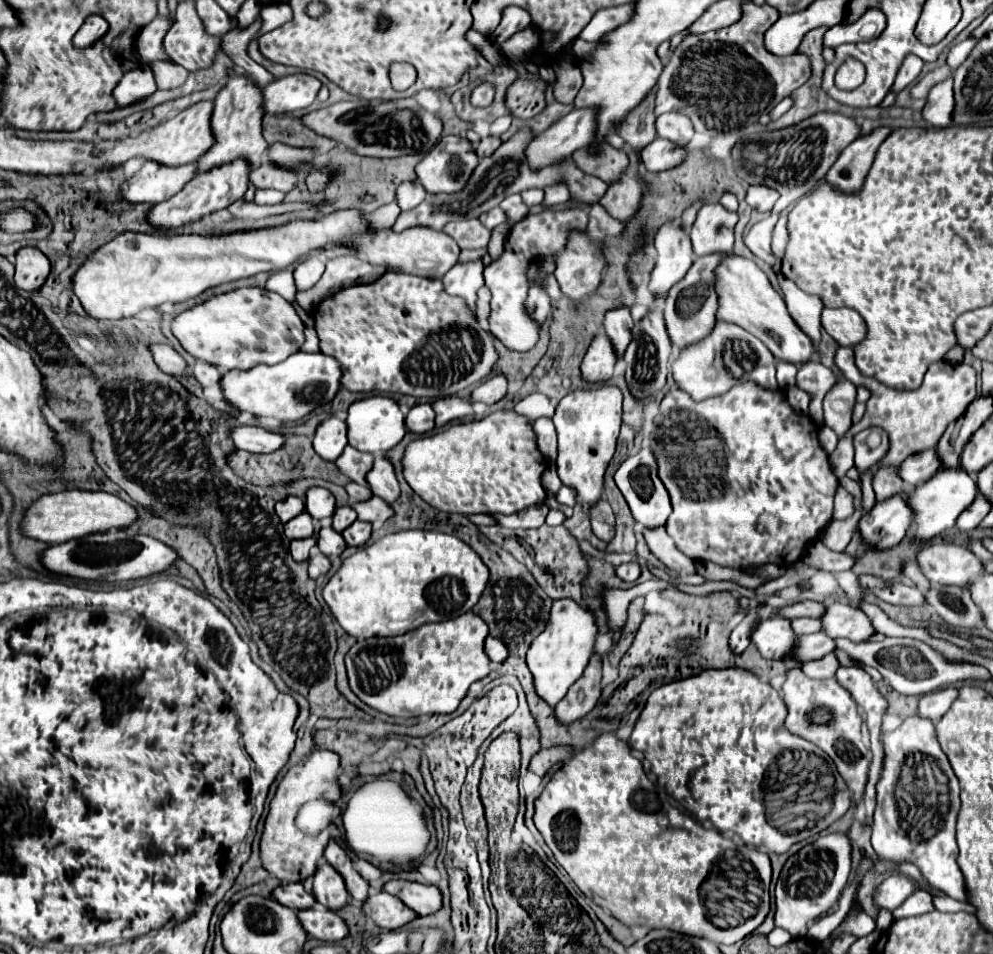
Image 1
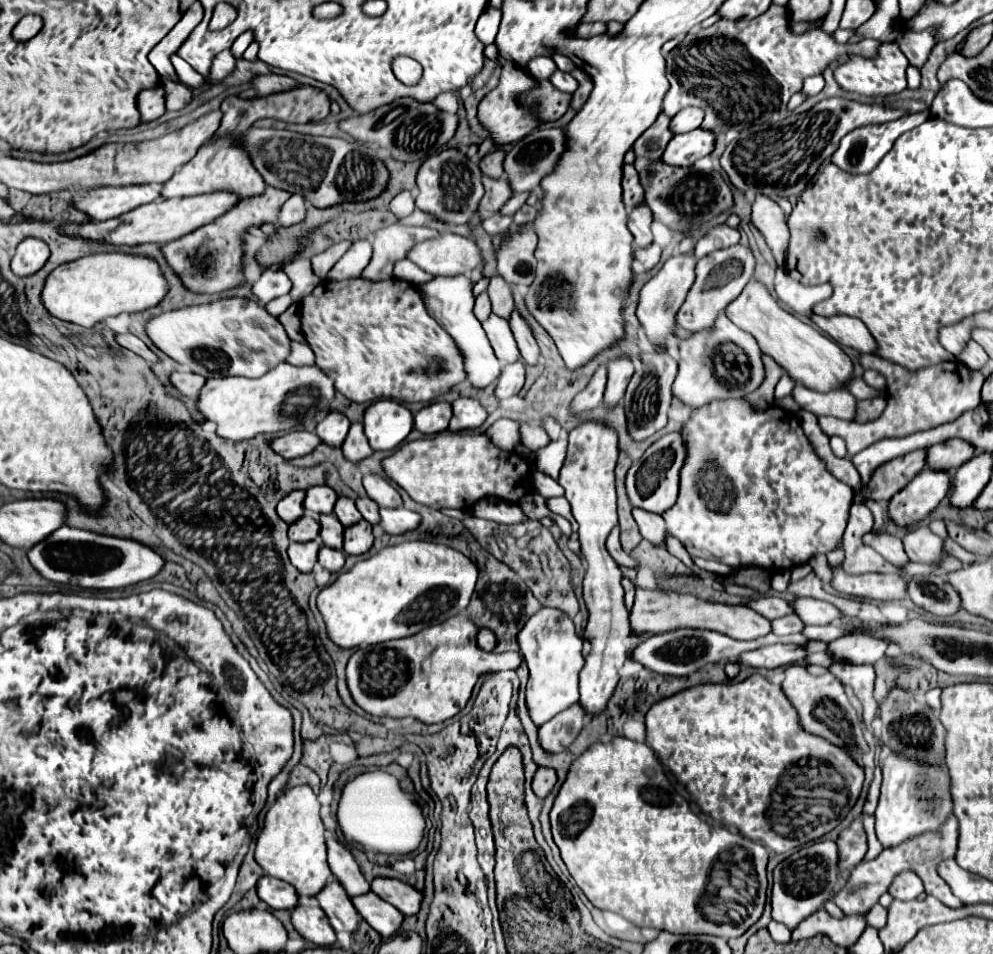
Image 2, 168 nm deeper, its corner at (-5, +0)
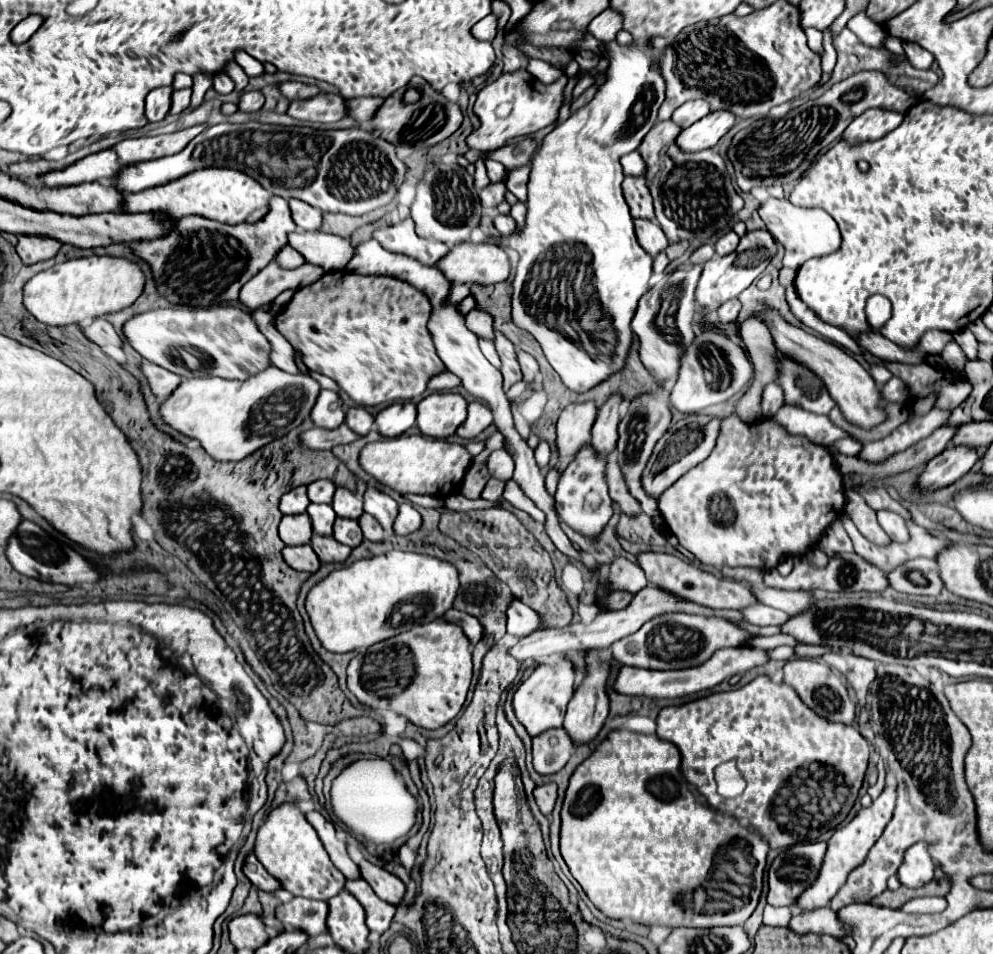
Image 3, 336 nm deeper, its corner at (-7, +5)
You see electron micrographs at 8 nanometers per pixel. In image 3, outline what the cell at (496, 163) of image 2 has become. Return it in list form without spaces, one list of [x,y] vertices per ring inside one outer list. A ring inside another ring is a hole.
[[[486,160],[486,168],[488,168],[488,178],[490,178],[492,184],[506,180],[506,168],[504,168],[504,164],[500,164],[496,160]]]

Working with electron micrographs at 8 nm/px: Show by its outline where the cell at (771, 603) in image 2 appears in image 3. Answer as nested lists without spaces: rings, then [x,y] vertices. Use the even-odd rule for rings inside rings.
[[[640,552],[638,554],[638,564],[642,566],[646,578],[650,580],[650,584],[654,586],[662,586],[662,588],[668,588],[680,596],[684,596],[686,600],[690,602],[696,602],[700,606],[708,606],[708,608],[714,608],[714,610],[720,610],[720,608],[744,608],[744,606],[750,606],[754,604],[754,598],[748,590],[746,584],[742,582],[734,582],[734,580],[728,580],[728,578],[718,578],[674,554],[664,554],[664,552]]]

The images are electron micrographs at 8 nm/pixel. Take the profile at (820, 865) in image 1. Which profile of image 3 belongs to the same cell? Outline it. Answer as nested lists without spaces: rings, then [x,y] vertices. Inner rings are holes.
[[[800,842],[780,852],[768,870],[768,904],[790,906],[802,888],[818,876],[826,842]]]

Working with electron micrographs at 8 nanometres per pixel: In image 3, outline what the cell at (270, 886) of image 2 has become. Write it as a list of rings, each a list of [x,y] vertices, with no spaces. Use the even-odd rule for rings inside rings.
[[[248,854],[248,856],[246,856],[244,868],[242,868],[244,874],[246,874],[246,878],[248,878],[256,888],[260,888],[260,890],[264,890],[264,892],[274,892],[274,890],[278,890],[280,884],[272,880],[272,876],[262,868],[262,864],[260,864],[260,862],[252,862],[252,864],[248,866],[248,858],[256,858],[256,856],[254,856],[254,854]]]

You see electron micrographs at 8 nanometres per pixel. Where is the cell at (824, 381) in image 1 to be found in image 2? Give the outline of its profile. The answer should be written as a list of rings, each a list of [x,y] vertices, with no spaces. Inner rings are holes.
[[[850,377],[846,389],[848,389],[856,399],[872,399],[872,397],[878,395],[878,391],[872,389],[872,387],[868,387],[860,377]]]

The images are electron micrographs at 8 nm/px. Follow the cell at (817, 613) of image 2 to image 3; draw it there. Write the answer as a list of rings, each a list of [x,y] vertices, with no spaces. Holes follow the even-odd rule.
[[[750,586],[750,592],[760,604],[772,606],[790,616],[796,616],[798,612],[806,612],[806,608],[810,608],[810,604],[814,602],[810,592],[790,592],[790,590],[778,590],[778,588],[766,588],[766,586],[764,588]]]

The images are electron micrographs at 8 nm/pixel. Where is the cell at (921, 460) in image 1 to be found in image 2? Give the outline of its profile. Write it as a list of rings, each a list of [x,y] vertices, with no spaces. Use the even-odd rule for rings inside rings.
[[[948,439],[944,443],[936,443],[928,449],[926,455],[926,465],[932,471],[944,471],[948,475],[954,475],[954,471],[964,465],[968,459],[972,459],[974,449],[972,445],[958,441],[958,439]]]

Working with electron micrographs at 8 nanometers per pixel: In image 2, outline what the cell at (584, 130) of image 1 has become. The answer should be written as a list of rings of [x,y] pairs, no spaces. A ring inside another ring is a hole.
[[[558,127],[536,129],[524,139],[520,139],[518,143],[514,143],[508,149],[506,161],[504,161],[504,171],[512,181],[512,189],[516,189],[516,193],[522,193],[522,191],[534,191],[536,187],[540,187],[540,181],[556,169],[556,161],[560,161],[560,157],[564,155],[564,149],[566,149],[566,135],[564,135],[564,129],[558,129]]]

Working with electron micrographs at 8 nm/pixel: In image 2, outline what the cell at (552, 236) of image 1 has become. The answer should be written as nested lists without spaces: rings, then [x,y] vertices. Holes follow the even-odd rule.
[[[492,313],[484,323],[482,323],[484,331],[488,333],[488,339],[492,341],[492,347],[494,347],[494,353],[496,357],[500,359],[502,365],[508,365],[508,363],[516,363],[520,359],[520,349],[514,341],[514,333],[510,329],[510,323],[508,319]]]

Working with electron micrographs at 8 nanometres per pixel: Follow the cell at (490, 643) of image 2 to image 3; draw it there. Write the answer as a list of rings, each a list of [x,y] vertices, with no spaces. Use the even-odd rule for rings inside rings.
[[[450,608],[442,618],[444,618],[446,622],[452,622],[452,624],[460,626],[460,628],[462,628],[462,632],[466,634],[466,638],[468,638],[472,644],[476,644],[476,642],[480,640],[480,636],[482,636],[482,626],[478,624],[478,620],[476,620],[474,616],[466,614],[466,612],[460,612],[460,610]]]

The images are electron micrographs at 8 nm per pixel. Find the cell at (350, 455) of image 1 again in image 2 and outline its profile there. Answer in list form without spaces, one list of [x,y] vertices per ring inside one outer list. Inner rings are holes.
[[[352,423],[350,425],[350,433],[348,433],[348,437],[342,445],[342,453],[354,465],[358,465],[362,459],[372,455],[372,447],[368,445],[368,439],[364,437],[362,423]]]

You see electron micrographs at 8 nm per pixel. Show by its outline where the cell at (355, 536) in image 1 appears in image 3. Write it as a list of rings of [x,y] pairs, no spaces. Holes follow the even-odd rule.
[[[338,518],[334,522],[334,538],[350,548],[356,548],[360,542],[362,542],[362,532],[360,532],[360,526],[358,522],[354,520],[348,520],[348,518]]]

